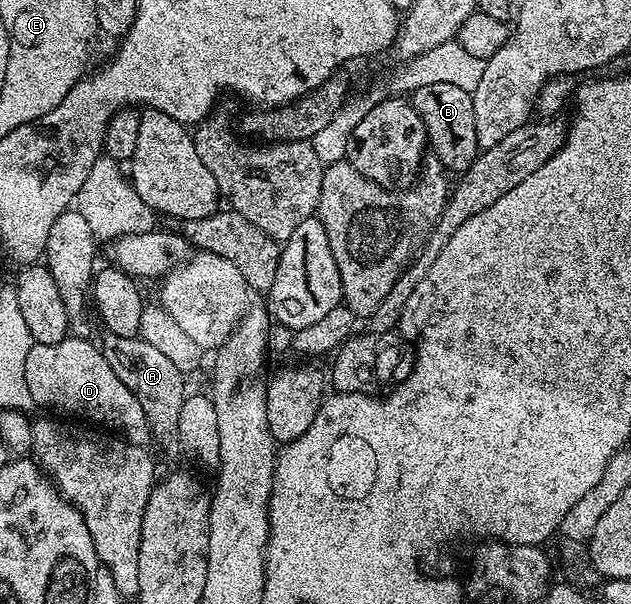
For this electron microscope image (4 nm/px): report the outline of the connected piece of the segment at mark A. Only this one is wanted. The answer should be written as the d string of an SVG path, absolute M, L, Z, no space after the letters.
M108 331L101 333L100 347L104 358L108 358L108 366L116 373L116 378L132 390L136 402L140 402L140 410L144 410L144 418L148 418L148 426L153 443L159 444L168 455L179 455L182 452L178 441L177 427L179 425L180 408L187 395L187 377L176 368L175 363L156 350L151 343L142 340L140 335L132 338L120 338Z

